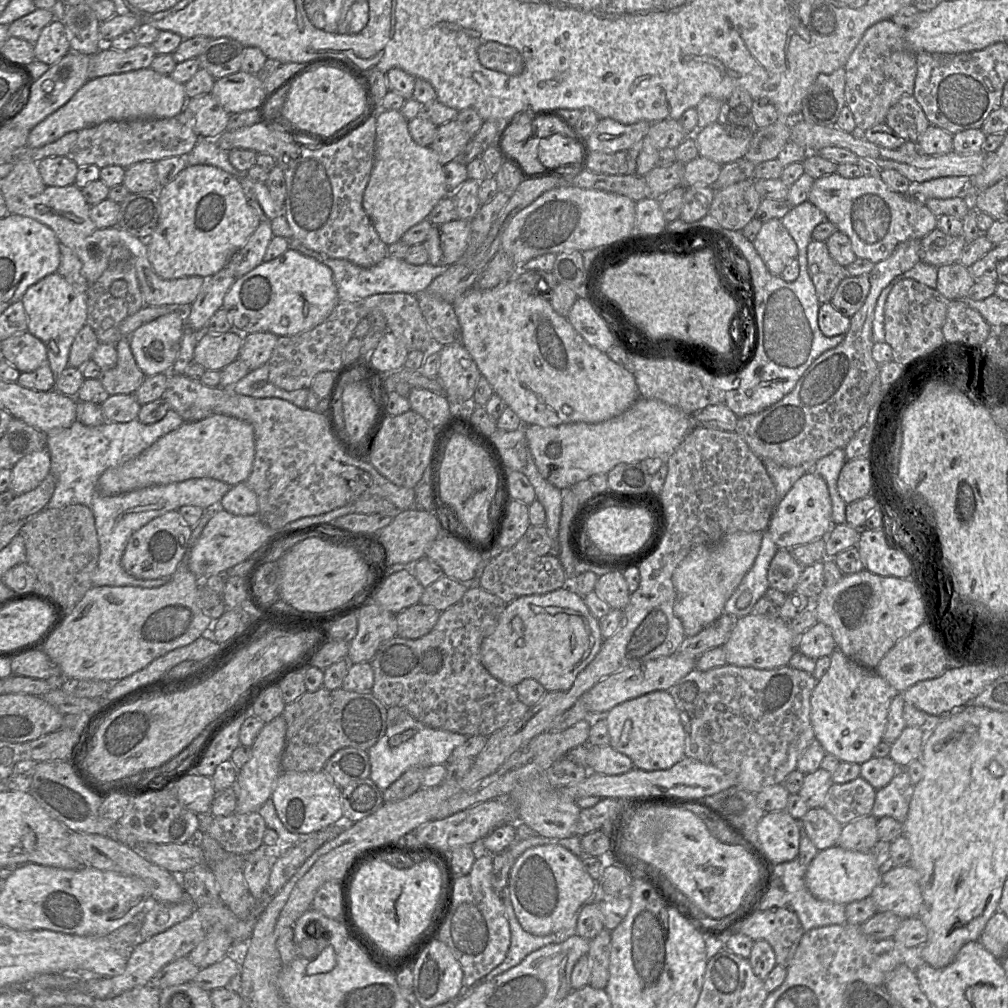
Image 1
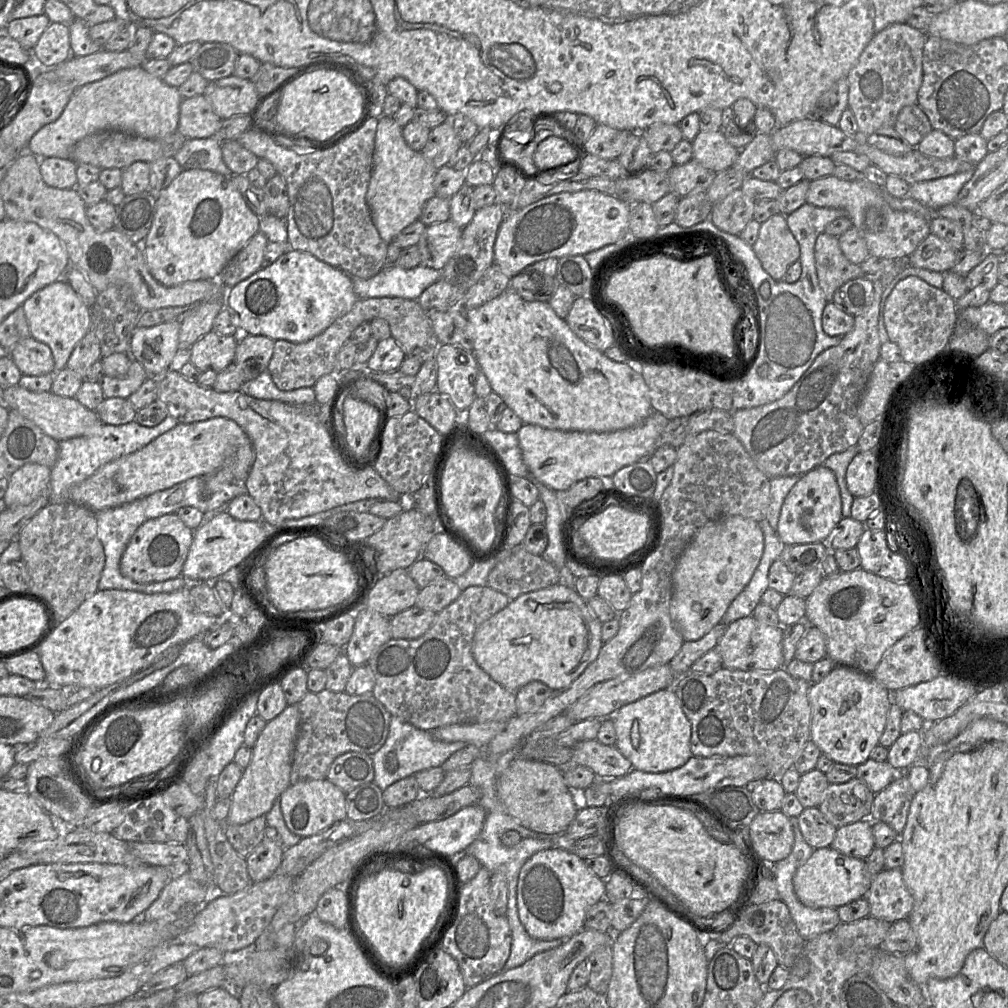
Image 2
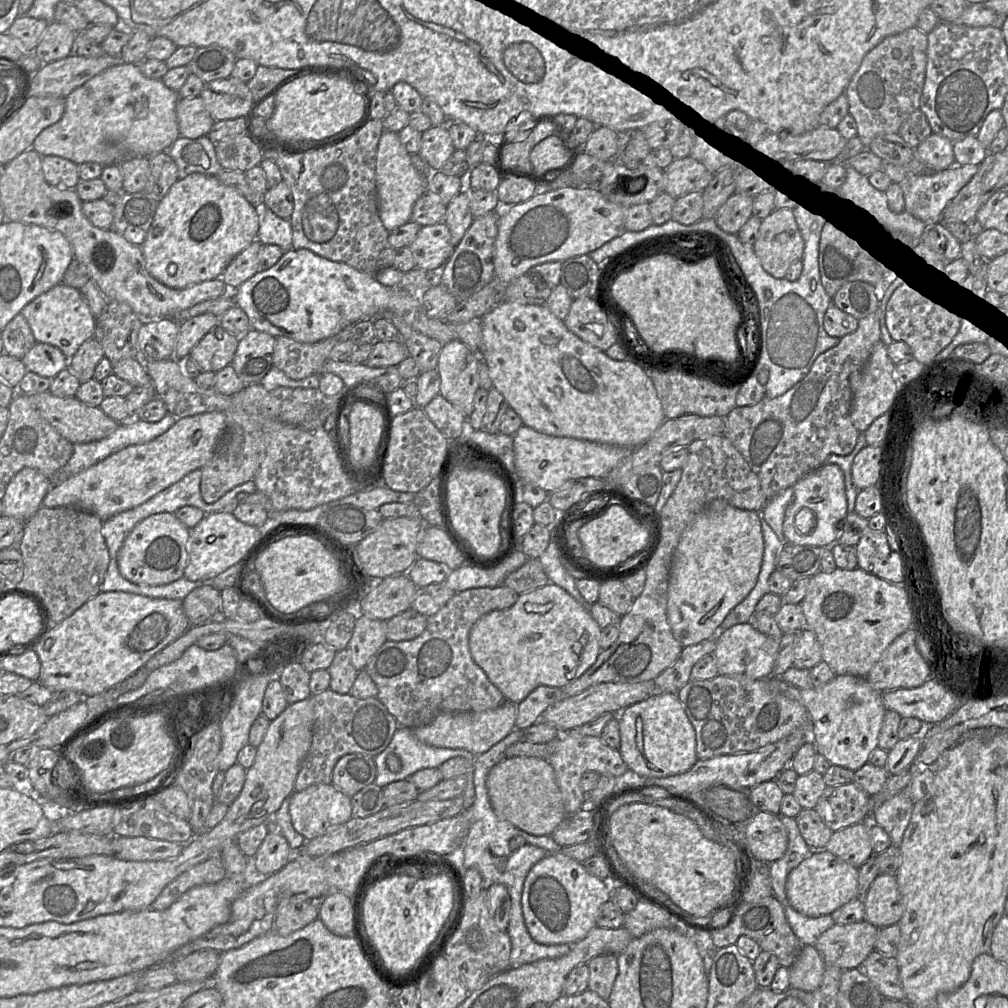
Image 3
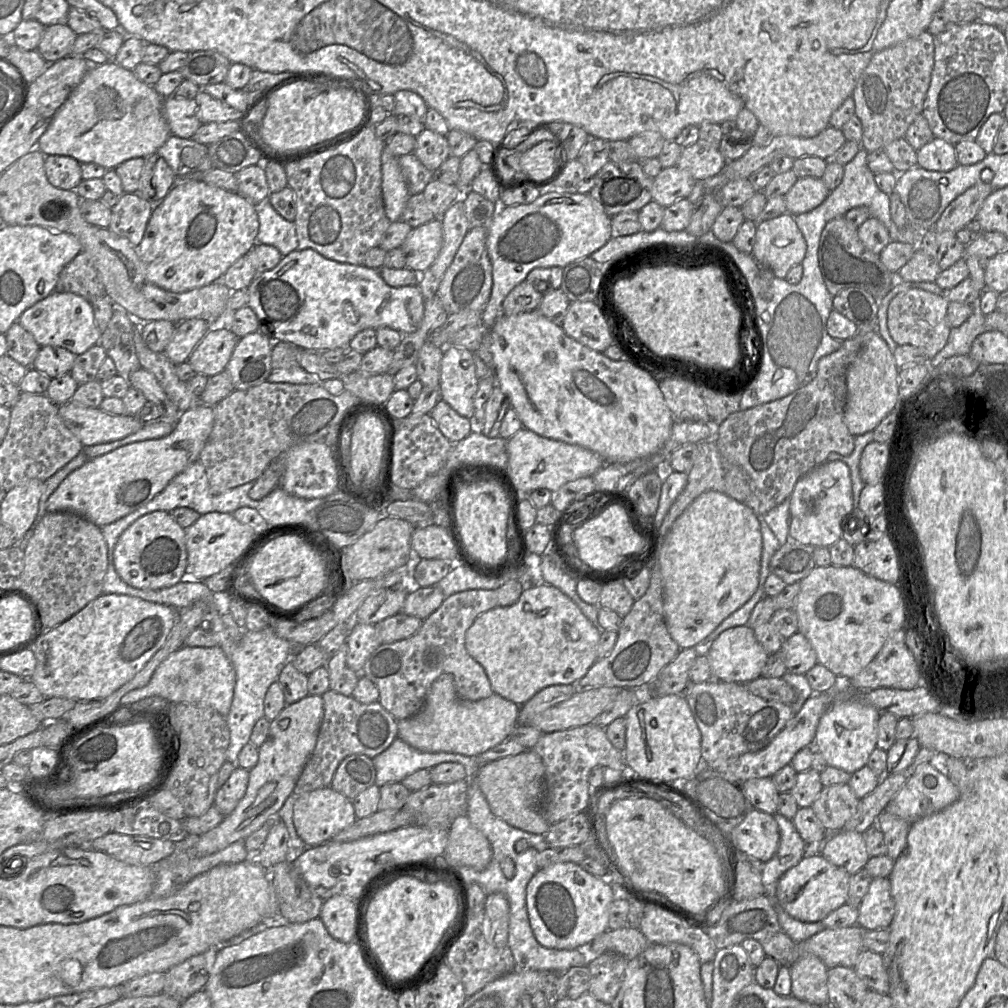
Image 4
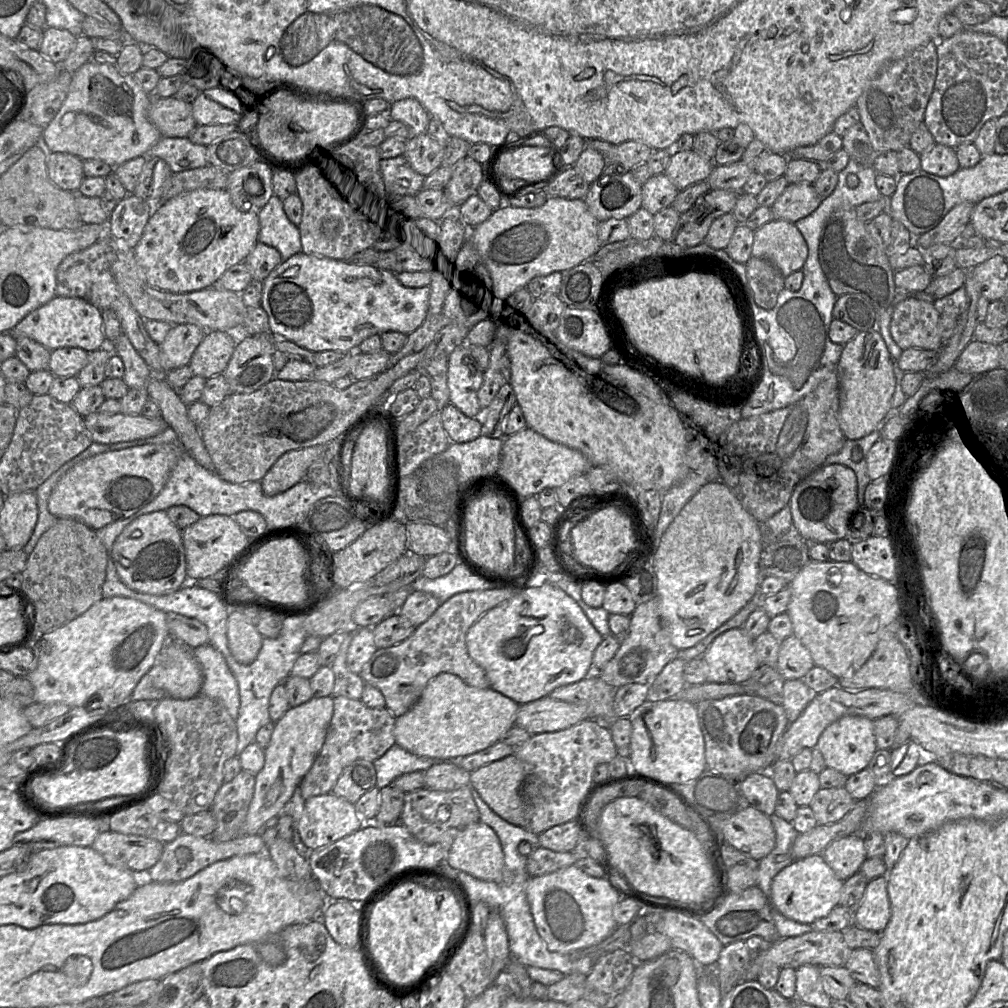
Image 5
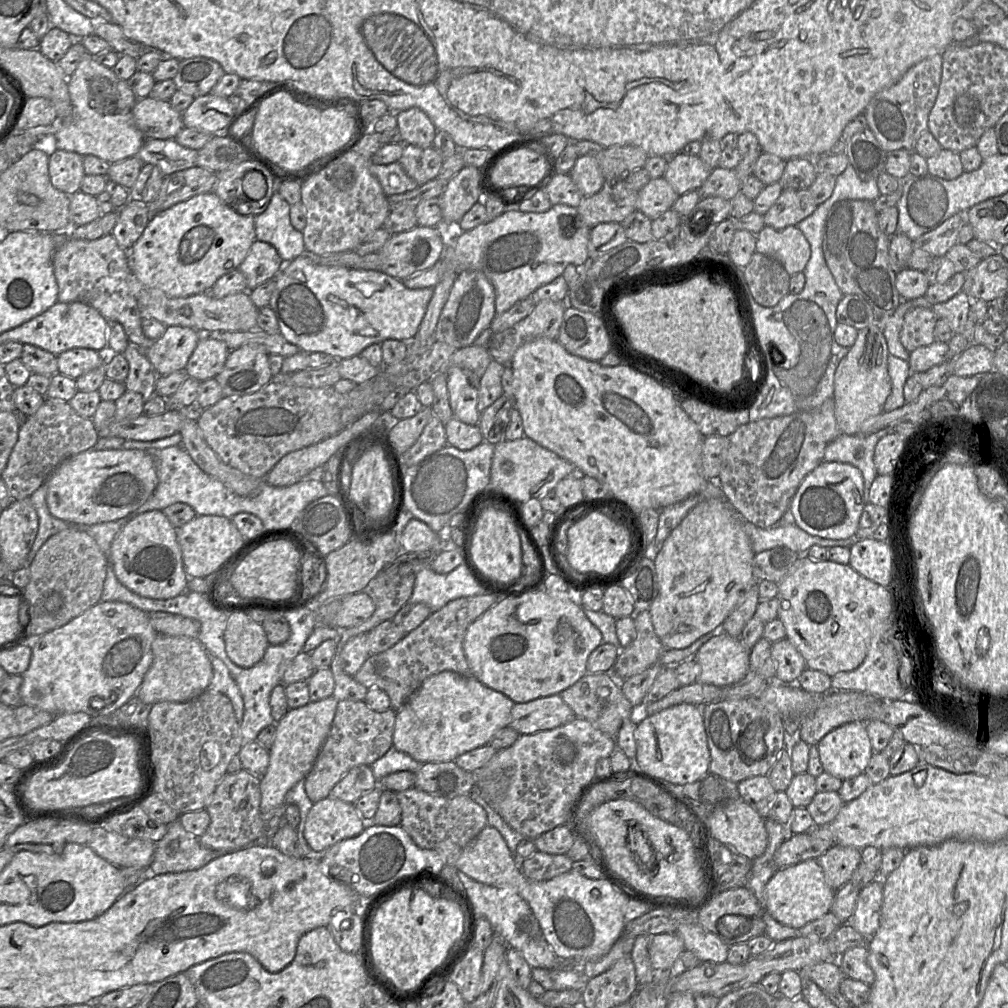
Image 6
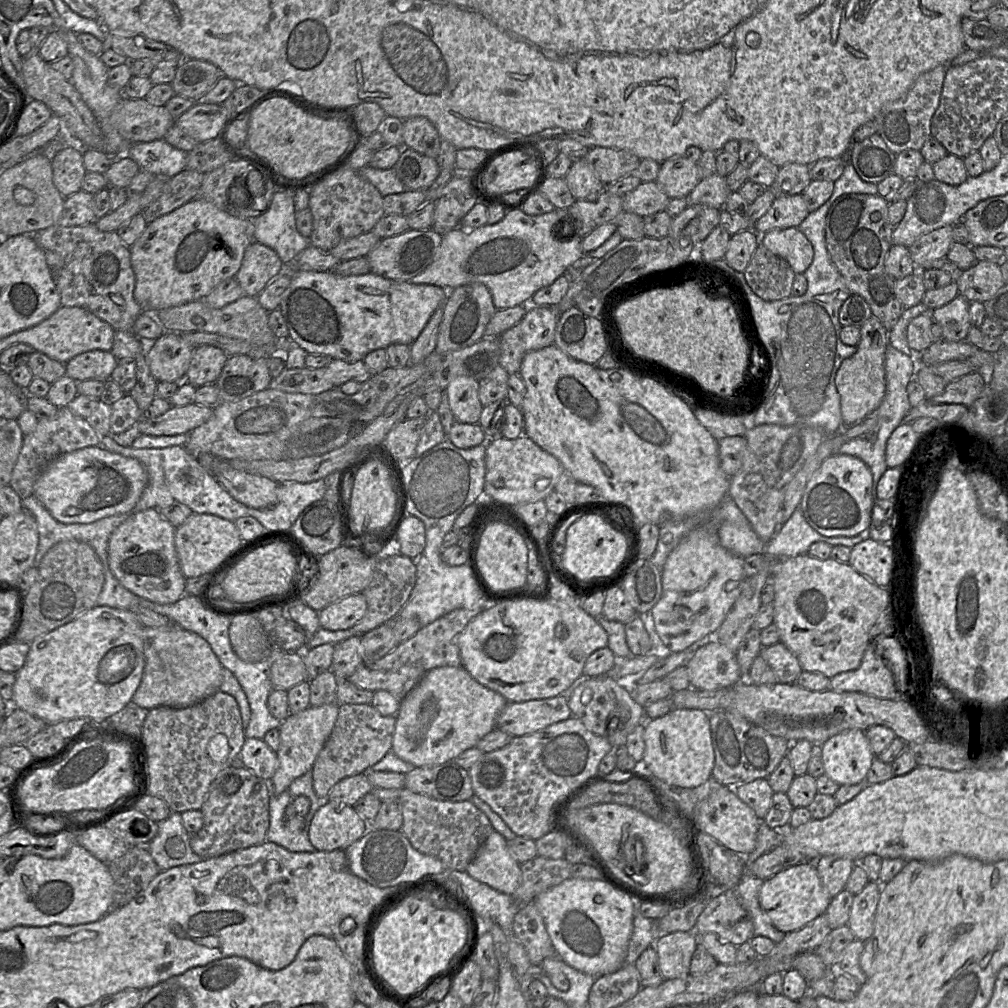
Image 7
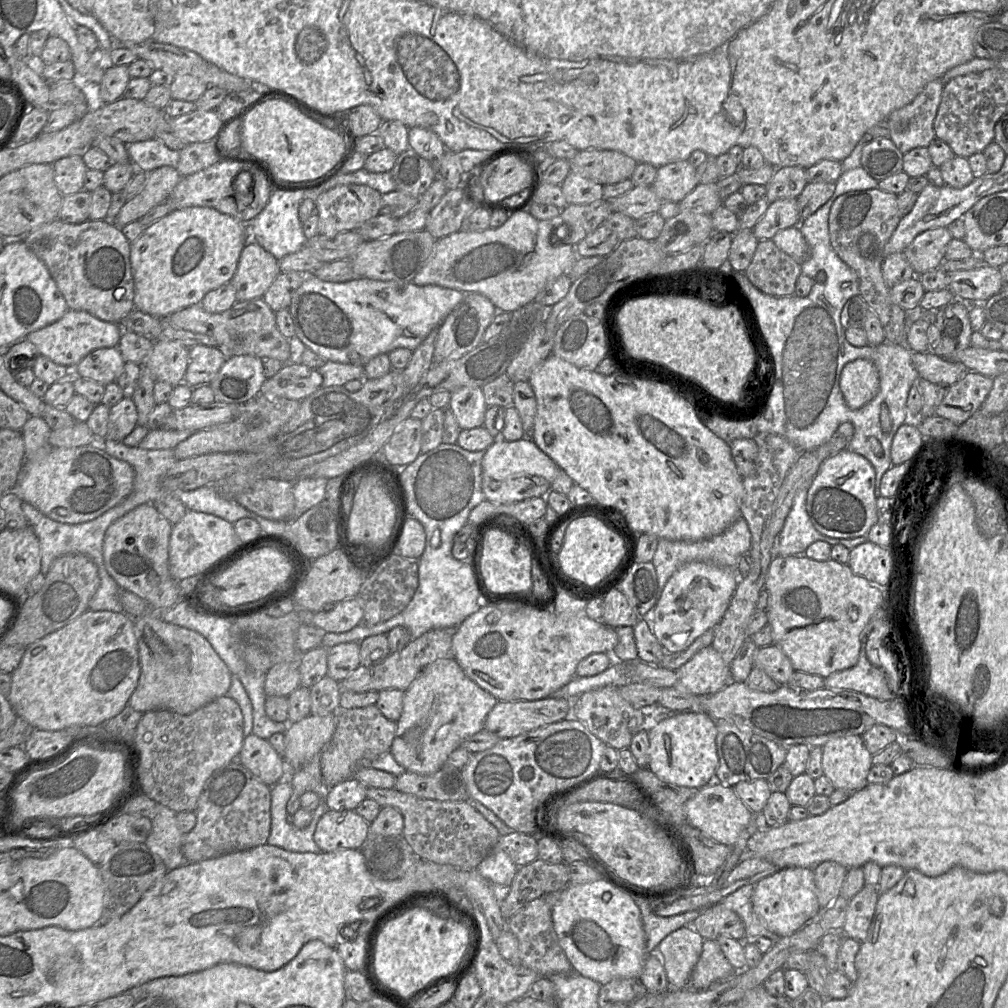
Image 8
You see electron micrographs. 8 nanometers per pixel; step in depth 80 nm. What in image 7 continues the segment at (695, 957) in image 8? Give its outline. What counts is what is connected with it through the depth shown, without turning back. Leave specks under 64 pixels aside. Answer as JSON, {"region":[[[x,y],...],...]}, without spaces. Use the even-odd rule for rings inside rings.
{"region":[[[674,932],[656,940],[654,948],[665,980],[690,974],[690,963],[697,945],[698,937],[694,932]]]}

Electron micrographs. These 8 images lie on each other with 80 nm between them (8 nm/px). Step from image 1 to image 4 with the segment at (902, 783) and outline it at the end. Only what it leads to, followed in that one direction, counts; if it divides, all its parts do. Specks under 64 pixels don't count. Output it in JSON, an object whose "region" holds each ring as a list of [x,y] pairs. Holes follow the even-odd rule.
{"region":[[[883,811],[877,818],[876,826],[882,832],[887,847],[886,855],[896,860],[906,847],[910,823]]]}

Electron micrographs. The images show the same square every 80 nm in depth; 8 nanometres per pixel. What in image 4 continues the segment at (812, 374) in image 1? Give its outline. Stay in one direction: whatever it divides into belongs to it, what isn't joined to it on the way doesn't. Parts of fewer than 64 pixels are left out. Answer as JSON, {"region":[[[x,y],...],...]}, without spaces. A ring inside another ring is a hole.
{"region":[[[877,318],[874,325],[857,325],[857,332],[853,337],[843,341],[837,351],[823,356],[818,362],[816,377],[811,382],[784,398],[732,413],[718,427],[713,440],[725,461],[740,466],[748,474],[751,494],[744,504],[757,516],[764,516],[789,498],[798,480],[827,462],[831,452],[842,456],[848,456],[853,452],[855,436],[844,423],[847,398],[846,372],[865,345],[867,335],[872,333],[877,333]]]}

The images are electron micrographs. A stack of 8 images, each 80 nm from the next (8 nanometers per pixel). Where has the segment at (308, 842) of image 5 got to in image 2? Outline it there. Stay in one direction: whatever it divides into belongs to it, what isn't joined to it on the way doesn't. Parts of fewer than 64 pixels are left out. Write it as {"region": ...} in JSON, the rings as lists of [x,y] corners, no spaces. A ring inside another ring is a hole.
{"region":[[[328,779],[294,781],[281,793],[279,800],[287,827],[302,838],[316,835],[347,818],[346,793]]]}

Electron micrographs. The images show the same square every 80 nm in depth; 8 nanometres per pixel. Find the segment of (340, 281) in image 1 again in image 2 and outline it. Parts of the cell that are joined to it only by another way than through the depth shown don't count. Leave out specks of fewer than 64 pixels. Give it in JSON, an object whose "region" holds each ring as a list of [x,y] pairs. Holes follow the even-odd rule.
{"region":[[[395,264],[386,265],[369,279],[351,277],[353,290],[359,299],[400,297],[419,299],[423,291],[441,278],[442,271],[427,266],[403,269]]]}

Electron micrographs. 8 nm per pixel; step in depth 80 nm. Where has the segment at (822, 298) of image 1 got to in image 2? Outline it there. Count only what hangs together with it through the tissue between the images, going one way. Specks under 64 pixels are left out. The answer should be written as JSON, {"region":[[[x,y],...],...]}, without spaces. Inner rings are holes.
{"region":[[[824,232],[820,234],[815,242],[814,256],[819,286],[827,302],[832,302],[835,291],[844,283],[865,276],[860,265],[851,263],[845,257],[839,246],[838,237],[831,236]]]}

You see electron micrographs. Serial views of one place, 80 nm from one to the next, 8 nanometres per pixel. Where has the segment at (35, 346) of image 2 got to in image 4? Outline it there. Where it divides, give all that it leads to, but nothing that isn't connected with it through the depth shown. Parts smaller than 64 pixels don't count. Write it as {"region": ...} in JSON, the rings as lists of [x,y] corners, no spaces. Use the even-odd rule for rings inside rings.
{"region":[[[41,346],[32,367],[52,379],[70,373],[76,357],[60,346]]]}

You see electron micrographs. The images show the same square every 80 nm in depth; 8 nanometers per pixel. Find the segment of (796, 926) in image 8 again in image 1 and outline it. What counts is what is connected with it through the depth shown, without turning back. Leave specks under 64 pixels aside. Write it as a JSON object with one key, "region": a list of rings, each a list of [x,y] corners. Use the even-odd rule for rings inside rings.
{"region":[[[835,845],[817,853],[807,868],[805,884],[814,897],[847,905],[869,897],[883,869],[878,867],[870,852],[852,851]]]}

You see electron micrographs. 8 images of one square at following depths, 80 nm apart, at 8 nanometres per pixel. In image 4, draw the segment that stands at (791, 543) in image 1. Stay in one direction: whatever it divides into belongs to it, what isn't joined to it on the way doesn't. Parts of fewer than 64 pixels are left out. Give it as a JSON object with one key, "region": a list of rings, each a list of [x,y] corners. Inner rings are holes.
{"region":[[[841,461],[825,462],[801,477],[790,496],[789,537],[804,545],[831,547],[842,538],[842,521],[853,510],[850,470]]]}

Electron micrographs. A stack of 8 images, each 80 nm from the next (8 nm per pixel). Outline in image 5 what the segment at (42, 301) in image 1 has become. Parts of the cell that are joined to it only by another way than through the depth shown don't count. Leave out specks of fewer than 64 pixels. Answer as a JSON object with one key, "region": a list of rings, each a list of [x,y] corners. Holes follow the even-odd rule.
{"region":[[[56,295],[27,314],[11,331],[6,333],[11,333],[15,338],[27,336],[50,350],[61,347],[78,347],[91,352],[107,345],[101,311],[81,298]]]}

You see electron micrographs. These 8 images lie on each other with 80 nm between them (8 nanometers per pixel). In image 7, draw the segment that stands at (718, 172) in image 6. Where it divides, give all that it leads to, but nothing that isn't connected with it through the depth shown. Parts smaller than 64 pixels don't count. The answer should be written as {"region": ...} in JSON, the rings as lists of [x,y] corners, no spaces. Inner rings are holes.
{"region":[[[715,173],[702,179],[696,188],[686,197],[688,206],[705,205],[716,209],[723,209],[731,194],[726,177]]]}

